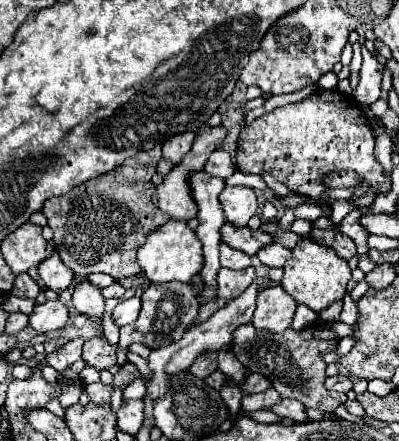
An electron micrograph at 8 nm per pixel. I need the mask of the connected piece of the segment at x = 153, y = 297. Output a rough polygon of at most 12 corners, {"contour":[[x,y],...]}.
{"contour":[[151,283],[119,349],[167,347],[195,323],[189,283]]}

